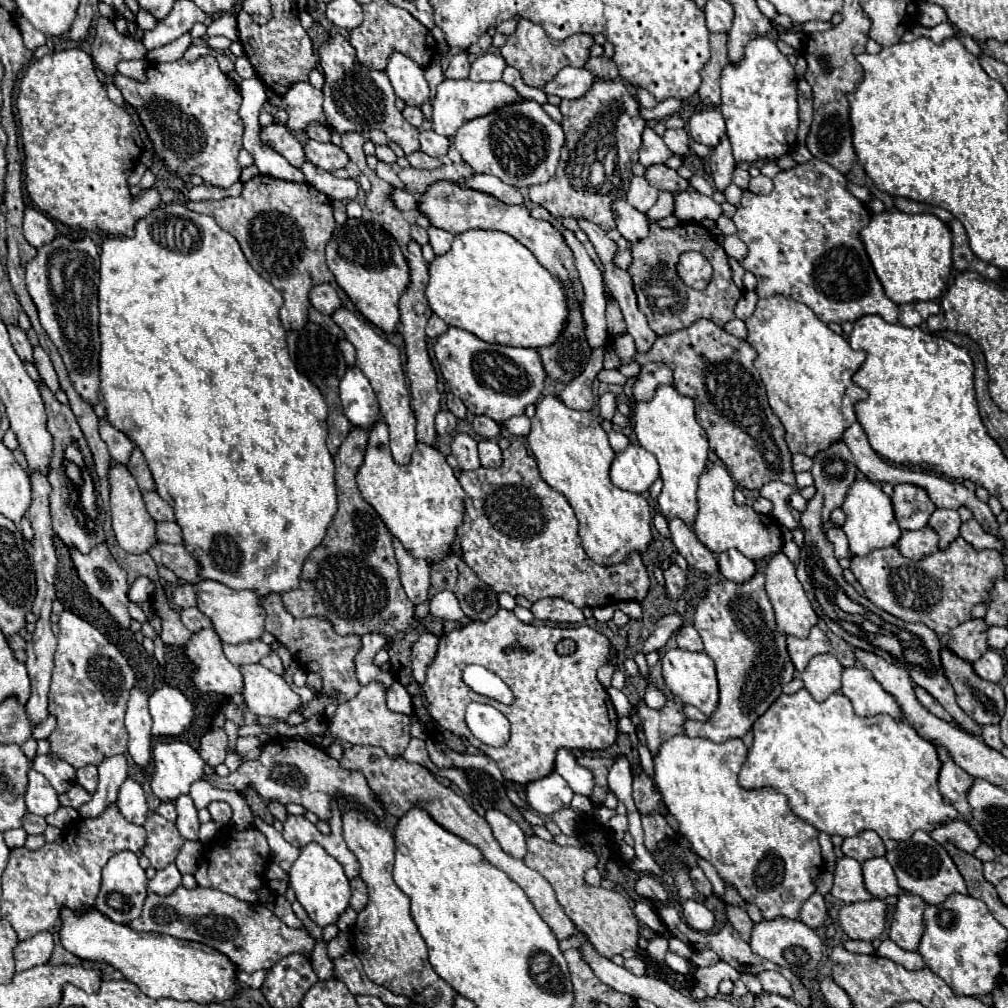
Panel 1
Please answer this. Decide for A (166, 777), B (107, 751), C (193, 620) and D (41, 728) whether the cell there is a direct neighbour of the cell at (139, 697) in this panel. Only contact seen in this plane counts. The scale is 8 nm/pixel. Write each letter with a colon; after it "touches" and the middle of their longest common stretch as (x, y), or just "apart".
A: touches (151, 758)
B: touches (124, 721)
C: apart
D: apart

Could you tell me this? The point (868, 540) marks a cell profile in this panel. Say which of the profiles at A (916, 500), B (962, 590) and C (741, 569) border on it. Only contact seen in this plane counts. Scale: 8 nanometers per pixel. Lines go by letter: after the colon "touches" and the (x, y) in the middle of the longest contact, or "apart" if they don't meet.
A: touches (894, 514)
B: touches (873, 550)
C: apart

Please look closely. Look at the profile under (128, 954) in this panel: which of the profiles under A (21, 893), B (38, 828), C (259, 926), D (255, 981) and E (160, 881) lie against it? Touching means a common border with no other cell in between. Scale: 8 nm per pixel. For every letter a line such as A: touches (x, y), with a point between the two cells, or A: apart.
A: touches (72, 910)
B: apart
C: touches (188, 940)
D: touches (236, 979)
E: apart

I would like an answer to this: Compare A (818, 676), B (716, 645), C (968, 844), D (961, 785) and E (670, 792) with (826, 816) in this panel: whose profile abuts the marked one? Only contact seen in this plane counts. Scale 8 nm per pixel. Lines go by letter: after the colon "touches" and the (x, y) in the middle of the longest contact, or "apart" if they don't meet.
A: touches (817, 700)
B: touches (764, 711)
C: touches (942, 823)
D: touches (937, 784)
E: touches (774, 790)

